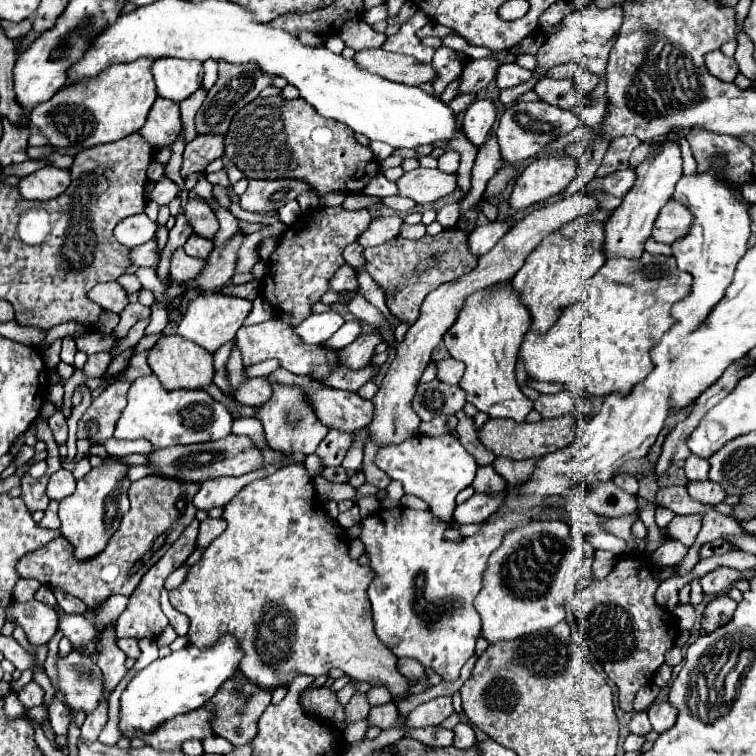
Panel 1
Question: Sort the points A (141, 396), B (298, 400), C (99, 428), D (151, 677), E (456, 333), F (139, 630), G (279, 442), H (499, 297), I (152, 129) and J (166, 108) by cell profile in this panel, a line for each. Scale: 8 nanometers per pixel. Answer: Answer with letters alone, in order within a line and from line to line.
A
B G
C
D
E H
F
I J

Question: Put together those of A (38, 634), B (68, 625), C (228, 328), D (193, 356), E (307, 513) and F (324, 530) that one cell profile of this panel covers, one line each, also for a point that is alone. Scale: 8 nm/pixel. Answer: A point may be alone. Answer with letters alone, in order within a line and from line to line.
A
B
C
D
E F

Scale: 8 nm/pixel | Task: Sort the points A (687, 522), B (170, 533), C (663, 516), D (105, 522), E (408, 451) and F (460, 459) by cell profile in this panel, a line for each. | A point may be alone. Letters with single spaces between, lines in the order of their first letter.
A
B
C
D
E F

